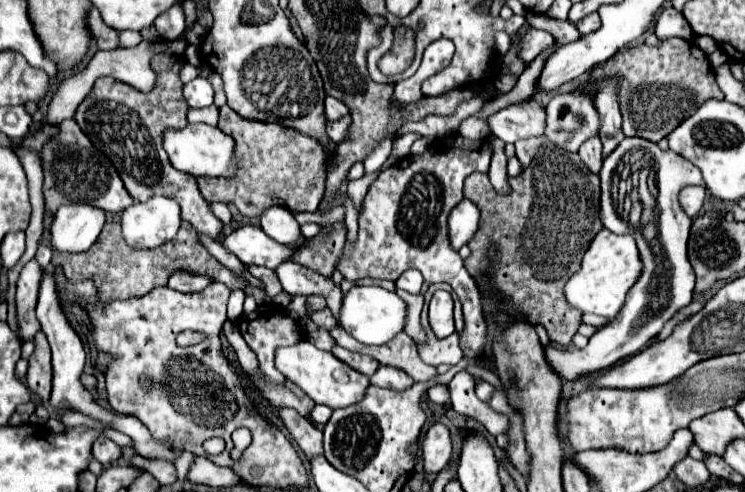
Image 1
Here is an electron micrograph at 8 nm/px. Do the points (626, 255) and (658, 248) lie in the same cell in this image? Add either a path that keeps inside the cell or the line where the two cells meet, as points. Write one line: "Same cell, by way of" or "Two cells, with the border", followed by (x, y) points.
Two cells, with the border (604, 228), (617, 235), (630, 235), (633, 237), (636, 241), (642, 263), (641, 274), (633, 287), (629, 289), (623, 308), (614, 319), (609, 320)

